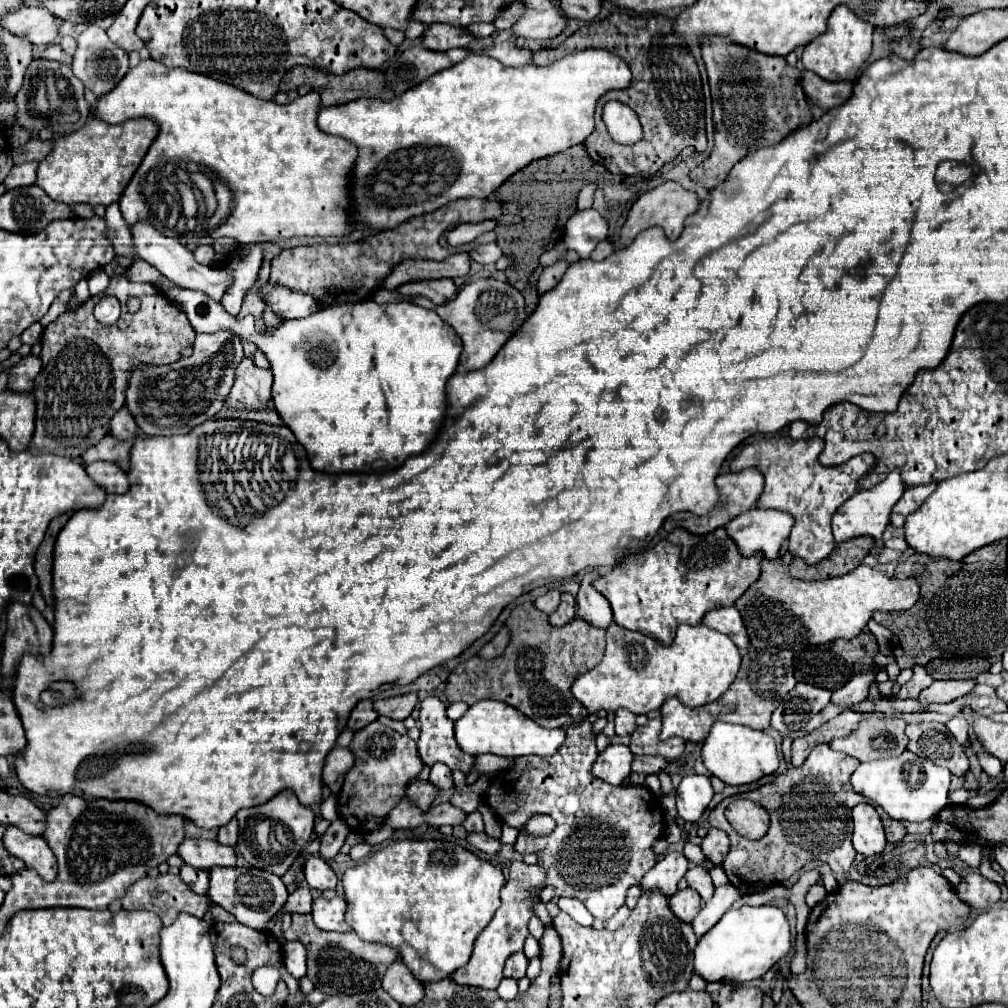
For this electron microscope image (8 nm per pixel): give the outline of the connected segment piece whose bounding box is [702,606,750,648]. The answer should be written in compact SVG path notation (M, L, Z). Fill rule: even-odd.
M736 606L710 610L710 612L702 618L702 624L708 626L708 628L712 628L712 630L718 630L718 632L730 636L730 640L732 640L738 648L748 648L748 646L750 646L748 634L746 634L746 628L744 628L744 622L742 622L740 612L736 610Z

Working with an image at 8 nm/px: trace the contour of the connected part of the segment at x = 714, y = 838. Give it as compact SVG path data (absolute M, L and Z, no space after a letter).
M710 828L710 832L702 838L700 848L704 852L704 856L714 864L714 866L722 866L728 850L730 850L730 840L728 834L716 828Z

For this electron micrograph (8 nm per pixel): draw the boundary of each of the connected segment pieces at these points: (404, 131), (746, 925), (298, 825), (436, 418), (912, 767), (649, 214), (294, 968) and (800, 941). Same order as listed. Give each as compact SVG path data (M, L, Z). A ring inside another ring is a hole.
M584 50L584 52L576 52L570 56L564 56L562 60L556 60L550 66L522 66L522 68L506 68L504 64L500 64L498 60L486 58L486 56L478 56L478 54L468 54L468 58L460 64L454 64L448 70L442 70L440 74L430 76L424 84L418 84L416 88L410 88L408 92L404 92L402 96L396 96L392 100L380 100L380 98L360 98L354 102L348 102L346 106L332 106L332 108L324 108L318 114L318 126L322 132L326 134L334 134L334 136L342 136L350 142L354 142L360 150L356 166L354 166L354 174L352 174L352 200L354 200L354 218L358 224L368 224L374 228L394 228L402 222L406 222L412 216L420 216L420 214L428 214L432 210L438 210L442 206L446 206L452 200L460 200L460 198L486 198L490 196L506 178L510 178L514 172L518 172L520 168L528 166L534 160L558 154L568 150L570 146L576 144L584 144L584 140L588 138L588 134L592 134L594 130L594 110L596 110L596 102L602 94L610 92L610 90L624 90L624 86L630 86L632 82L632 72L628 68L628 64L608 52L608 50Z
M742 906L740 910L728 910L720 922L710 928L694 948L694 972L706 982L732 982L744 984L762 978L782 956L790 950L790 928L784 912L776 906Z
M282 790L280 794L276 794L276 798L268 800L266 804L240 810L236 818L240 824L236 844L238 852L244 856L248 864L260 870L268 870L276 876L284 876L288 872L288 868L298 858L302 846L310 842L314 828L314 812L308 806L300 804L292 790Z
M374 300L336 304L308 318L284 320L276 330L256 334L252 342L266 354L274 374L274 410L304 446L310 466L326 474L396 470L406 458L426 450L444 420L446 382L462 352L458 335L434 310L410 302L378 304ZM312 348L326 352L326 366L310 360Z
M902 752L896 758L884 758L860 764L852 774L852 786L858 794L874 800L890 818L902 822L922 822L936 818L942 808L948 806L950 770L936 766L912 752Z
M662 182L660 186L656 186L654 190L642 194L630 208L628 212L628 218L624 222L624 226L620 228L620 244L622 246L628 246L642 230L648 230L648 228L662 228L664 234L668 236L668 240L676 240L684 228L684 220L688 214L694 214L696 208L698 208L698 198L694 192L688 192L684 190L680 184L676 182Z
M284 942L282 946L284 950L284 964L288 968L288 972L294 976L294 978L302 978L306 976L306 950L302 946L302 942Z
M798 938L794 942L794 958L792 958L792 974L800 974L806 970L806 938Z

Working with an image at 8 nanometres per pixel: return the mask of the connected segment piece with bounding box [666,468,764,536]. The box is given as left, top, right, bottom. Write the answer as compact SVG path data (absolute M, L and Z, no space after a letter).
M746 468L742 472L726 472L726 474L720 474L714 484L718 488L718 496L720 498L718 498L716 508L708 516L694 516L690 512L678 512L678 514L674 514L674 516L668 518L666 526L668 528L684 528L684 530L688 530L692 534L698 534L698 536L708 534L708 532L712 532L716 528L724 528L732 518L736 518L738 514L750 510L756 504L756 500L760 498L760 494L764 490L764 476L756 468Z

